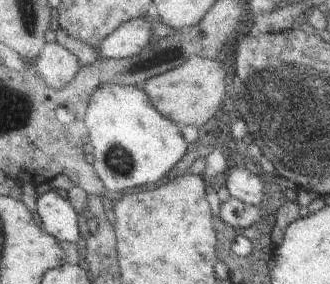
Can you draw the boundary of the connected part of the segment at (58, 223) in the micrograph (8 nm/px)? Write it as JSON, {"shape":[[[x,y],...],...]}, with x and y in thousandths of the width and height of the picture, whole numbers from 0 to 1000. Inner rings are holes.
{"shape":[[[158,669],[115,697],[112,757],[139,813],[176,845],[239,856],[252,842],[239,750],[179,669]]]}

